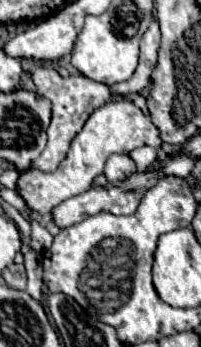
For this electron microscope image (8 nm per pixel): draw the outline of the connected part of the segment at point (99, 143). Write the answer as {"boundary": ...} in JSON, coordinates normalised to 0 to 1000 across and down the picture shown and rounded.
{"boundary":[[[652,288],[522,294],[443,334],[413,375],[363,398],[333,455],[294,473],[294,484],[254,501],[184,496],[184,490],[114,496],[85,524],[85,553],[114,565],[114,576],[134,582],[134,594],[154,605],[174,605],[194,617],[234,617],[274,594],[294,594],[313,576],[443,548],[473,507],[493,507],[512,496],[522,461],[552,444],[652,438],[701,421],[761,421],[781,432],[801,427],[801,398],[791,398],[781,369],[761,363],[761,352]]]}

